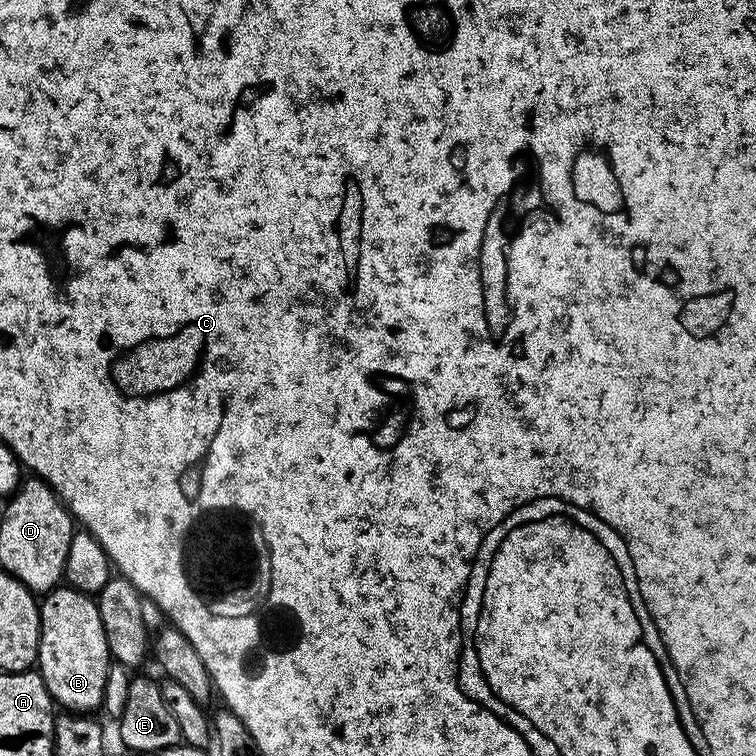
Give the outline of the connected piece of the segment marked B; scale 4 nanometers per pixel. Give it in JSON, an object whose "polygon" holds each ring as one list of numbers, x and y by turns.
{"polygon":[[57,586,47,593,39,601,40,605,40,645,38,646,38,654,36,655,36,664,38,665,38,671,42,682,46,686,46,690,52,695,53,701,57,705,60,704,61,709,67,710,72,714,92,714,95,708,99,709,104,702,104,695,106,694,106,678,108,677,108,670,113,663,112,655,108,652,108,643,106,642,106,630,102,630,102,618,98,614,98,606,96,600,93,599,89,593,80,592,78,589,71,586]]}

